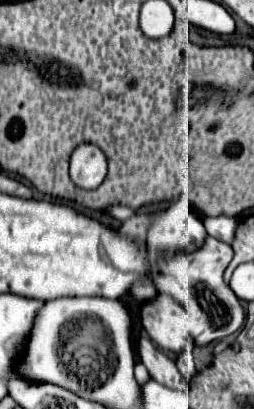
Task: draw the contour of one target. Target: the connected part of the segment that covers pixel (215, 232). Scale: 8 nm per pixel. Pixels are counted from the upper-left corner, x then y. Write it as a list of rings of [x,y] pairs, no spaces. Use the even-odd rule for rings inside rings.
[[[205,217],[205,229],[211,237],[223,241],[223,243],[229,243],[233,241],[235,237],[235,229],[237,229],[237,219],[235,217]]]

